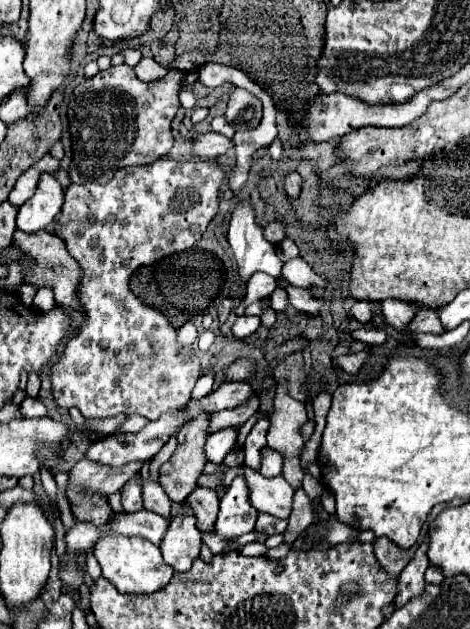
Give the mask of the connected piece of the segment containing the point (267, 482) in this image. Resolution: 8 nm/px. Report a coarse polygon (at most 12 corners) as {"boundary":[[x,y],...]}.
{"boundary":[[245,466],[229,468],[249,476],[249,500],[259,512],[289,518],[293,488],[283,476],[265,478]]}

